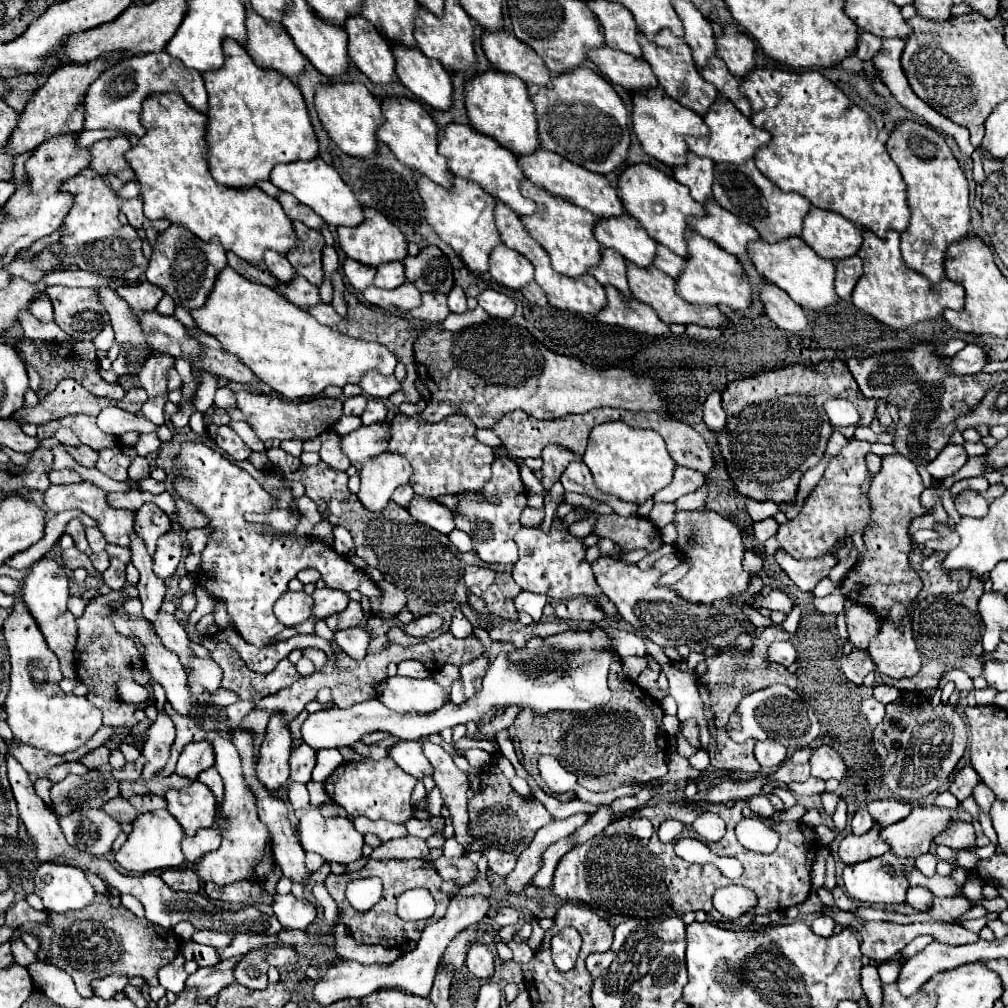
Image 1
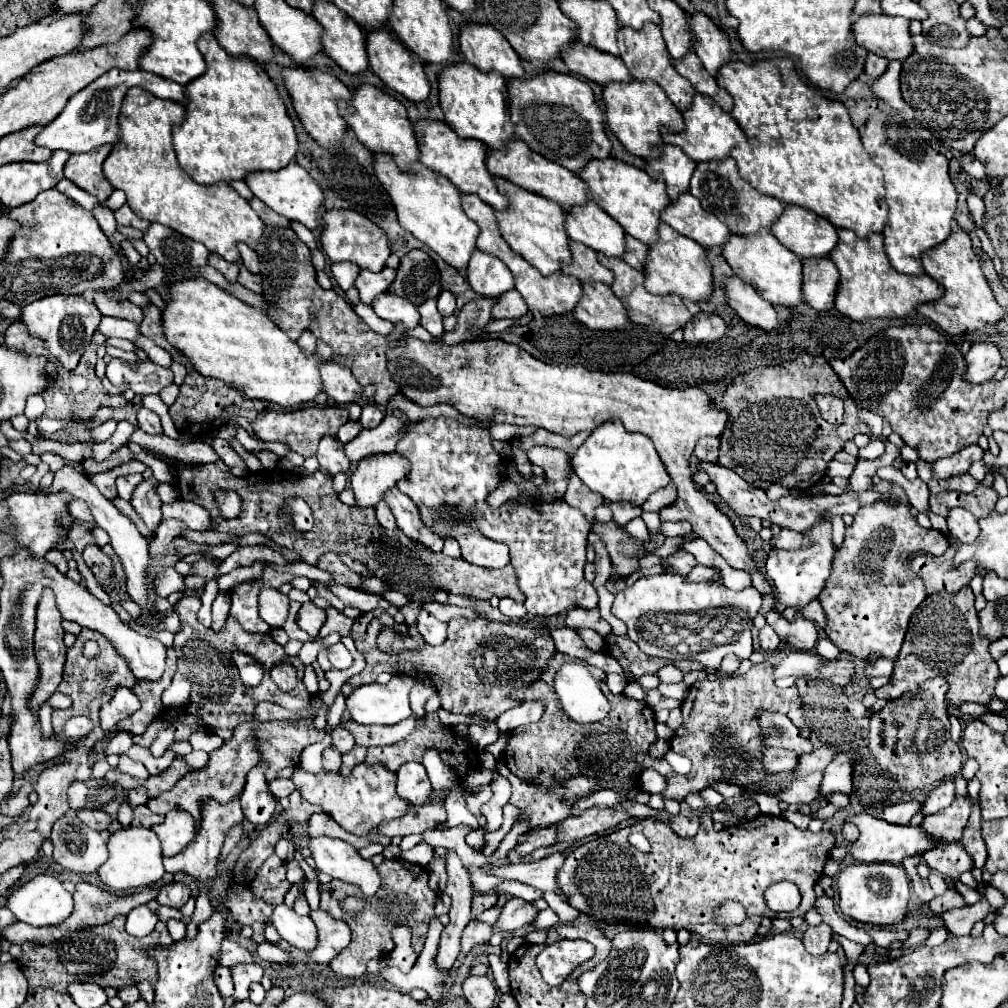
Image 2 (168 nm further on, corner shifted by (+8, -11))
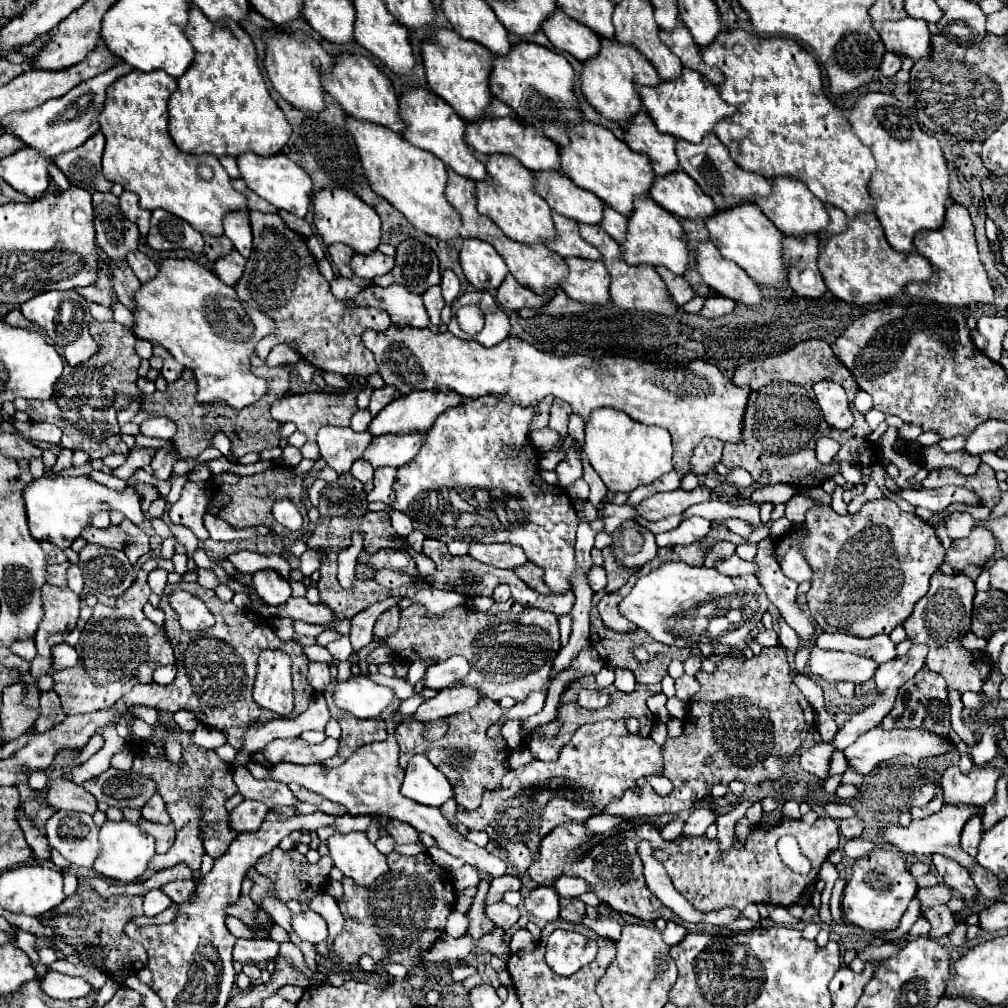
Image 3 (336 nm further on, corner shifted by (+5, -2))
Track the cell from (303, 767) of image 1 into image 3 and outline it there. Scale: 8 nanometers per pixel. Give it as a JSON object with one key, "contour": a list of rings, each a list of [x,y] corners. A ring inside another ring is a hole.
{"contour":[[[245,767],[235,769],[235,785],[245,799],[263,801],[265,805],[269,805],[269,809],[279,805],[293,807],[295,803],[299,803],[299,799],[289,791],[285,783],[277,783],[271,779],[255,779]]]}

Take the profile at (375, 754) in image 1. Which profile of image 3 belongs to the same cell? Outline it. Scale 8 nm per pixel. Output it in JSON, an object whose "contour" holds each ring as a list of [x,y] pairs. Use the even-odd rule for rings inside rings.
{"contour":[[[483,697],[473,709],[465,713],[457,713],[447,717],[449,731],[439,741],[427,741],[423,739],[423,723],[417,719],[407,719],[401,723],[395,731],[397,743],[399,743],[399,765],[405,769],[409,759],[413,755],[425,755],[453,785],[455,789],[455,801],[465,807],[465,811],[475,811],[481,803],[485,789],[497,789],[503,773],[509,771],[509,757],[511,749],[507,747],[507,741],[499,737],[489,737],[487,729],[495,725],[499,719],[503,719],[503,709],[497,701]]]}

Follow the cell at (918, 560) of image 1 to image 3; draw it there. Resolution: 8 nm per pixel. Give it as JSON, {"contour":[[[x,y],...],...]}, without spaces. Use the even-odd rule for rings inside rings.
{"contour":[[[975,527],[967,539],[957,539],[951,543],[951,547],[947,549],[945,561],[955,569],[955,575],[957,575],[967,565],[985,565],[985,561],[995,553],[995,545],[997,545],[995,537],[991,537],[991,533],[985,527]]]}

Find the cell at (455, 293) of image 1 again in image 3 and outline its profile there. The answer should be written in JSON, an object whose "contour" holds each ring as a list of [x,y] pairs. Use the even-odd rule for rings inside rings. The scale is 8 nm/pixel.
{"contour":[[[451,269],[443,271],[443,275],[441,275],[441,289],[443,289],[445,303],[451,305],[455,301],[457,293],[459,293],[459,279],[457,279],[457,275]]]}

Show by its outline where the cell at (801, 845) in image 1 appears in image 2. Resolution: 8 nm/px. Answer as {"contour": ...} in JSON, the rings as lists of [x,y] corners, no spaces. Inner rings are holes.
{"contour":[[[700,810],[698,816],[700,816],[700,828],[698,828],[698,834],[692,838],[678,836],[666,820],[644,818],[630,828],[622,828],[608,836],[598,836],[582,846],[576,846],[568,854],[564,866],[558,870],[558,878],[556,878],[558,888],[568,898],[570,906],[574,906],[582,914],[588,914],[590,918],[596,918],[608,924],[628,924],[638,928],[674,928],[674,930],[686,928],[710,942],[724,942],[724,940],[736,942],[736,944],[750,942],[756,936],[756,930],[762,918],[778,918],[778,916],[786,918],[788,916],[786,912],[776,914],[774,910],[770,910],[764,898],[766,889],[782,880],[794,882],[802,896],[800,906],[794,912],[790,912],[790,916],[804,916],[808,912],[808,908],[816,900],[814,884],[816,880],[820,880],[828,852],[834,846],[832,832],[820,830],[814,834],[810,830],[796,828],[782,816],[764,816],[764,814],[760,814],[754,820],[746,820],[738,826],[722,828],[718,832],[712,826],[712,816],[708,810]],[[630,832],[644,832],[644,836],[652,846],[650,854],[644,854],[628,844],[626,838]],[[728,898],[738,900],[746,906],[748,920],[738,928],[722,930],[712,922],[712,910],[716,904]]]}

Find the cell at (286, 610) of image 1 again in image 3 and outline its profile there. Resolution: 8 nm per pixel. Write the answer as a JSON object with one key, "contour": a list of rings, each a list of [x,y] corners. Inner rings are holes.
{"contour":[[[263,569],[253,575],[253,587],[267,605],[283,605],[291,597],[291,585],[273,569]]]}

